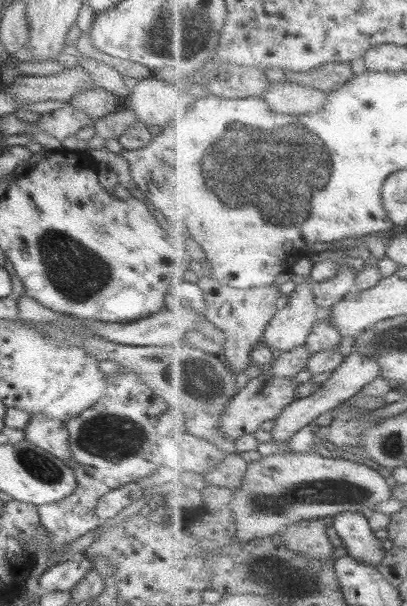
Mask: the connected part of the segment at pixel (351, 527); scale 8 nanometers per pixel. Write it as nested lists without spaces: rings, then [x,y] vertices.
[[[344,512],[335,518],[334,528],[351,556],[371,566],[380,567],[384,563],[388,549],[375,534],[376,530],[365,513]]]

